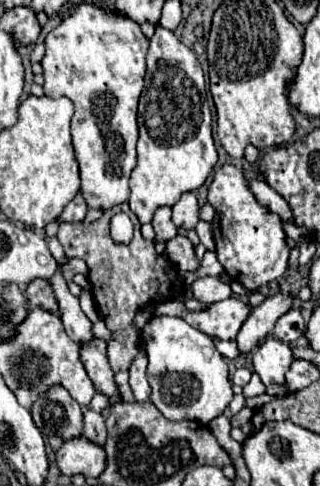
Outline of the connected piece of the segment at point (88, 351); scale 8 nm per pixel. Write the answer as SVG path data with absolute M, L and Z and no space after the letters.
M94 337L92 345L80 345L80 361L84 363L86 373L92 379L96 391L106 393L110 397L110 403L120 401L120 393L114 383L114 373L106 357L106 341Z

